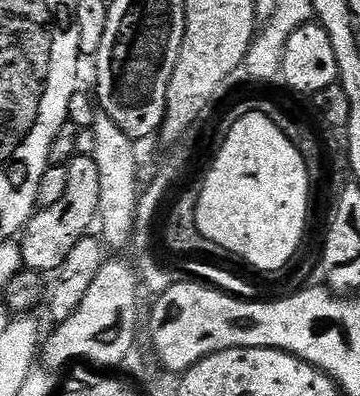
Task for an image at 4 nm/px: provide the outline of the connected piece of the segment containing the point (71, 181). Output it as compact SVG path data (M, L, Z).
M79 154L66 165L67 181L65 192L57 202L48 208L39 208L27 221L27 227L21 233L18 241L23 255L23 263L32 272L49 274L73 250L77 241L88 235L87 227L96 223L99 210L99 195L101 194L100 174L97 162L89 154Z

